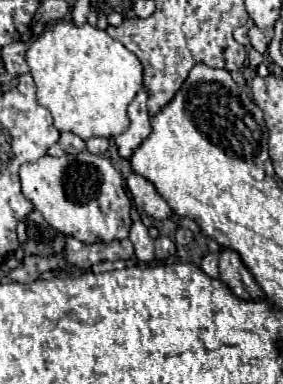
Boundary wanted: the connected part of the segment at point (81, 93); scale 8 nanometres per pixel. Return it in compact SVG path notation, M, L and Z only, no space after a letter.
M58 21L30 43L26 63L36 83L36 101L52 113L58 131L76 133L86 141L92 135L116 137L128 129L126 107L142 89L142 65L106 31L88 23L78 27Z

